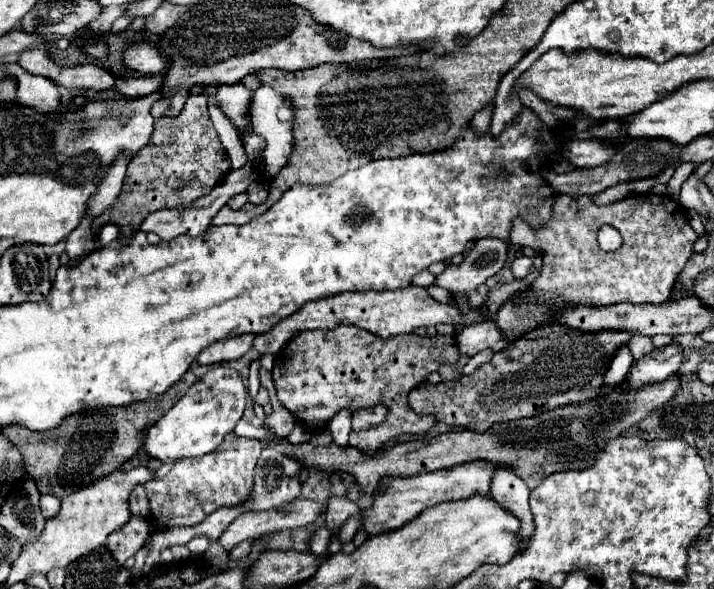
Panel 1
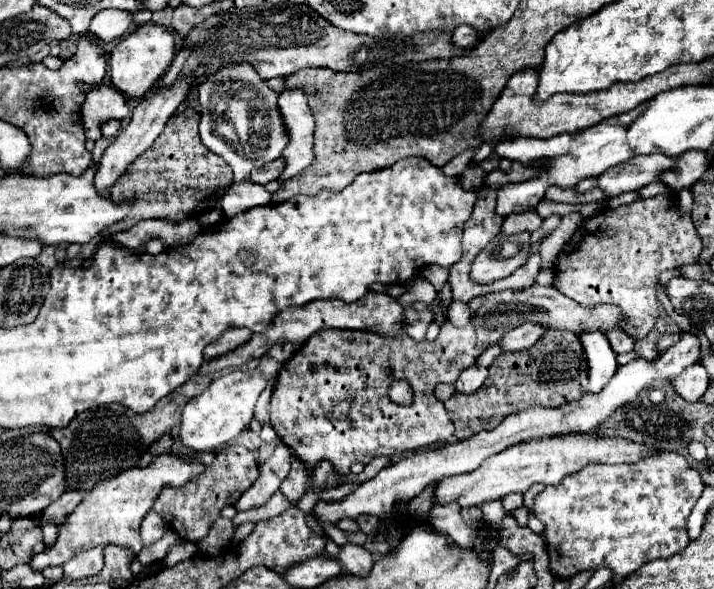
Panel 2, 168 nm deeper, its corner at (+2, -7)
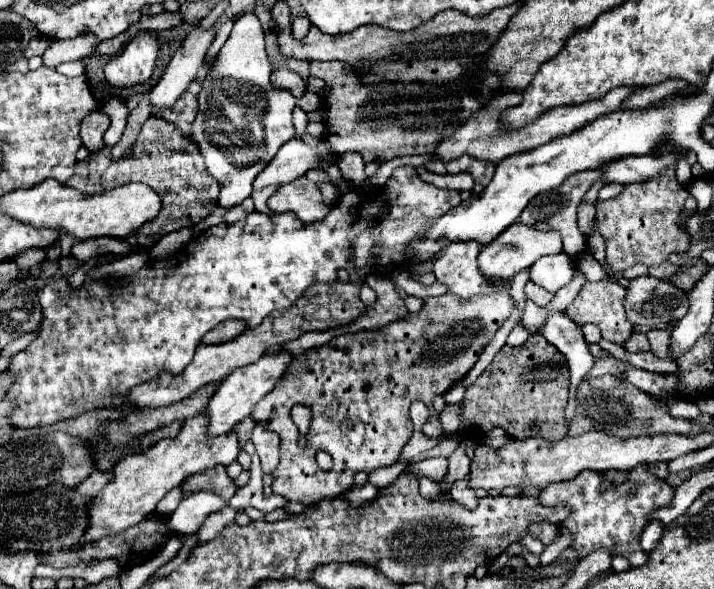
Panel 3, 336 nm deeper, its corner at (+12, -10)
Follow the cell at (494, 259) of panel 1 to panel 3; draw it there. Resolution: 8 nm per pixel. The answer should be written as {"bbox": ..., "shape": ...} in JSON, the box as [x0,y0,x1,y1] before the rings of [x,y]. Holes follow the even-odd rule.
{"bbox":[478,222,562,280],"shape":[[[514,222],[502,234],[498,234],[488,246],[480,250],[478,266],[480,266],[480,272],[488,278],[508,280],[508,278],[514,278],[520,270],[532,266],[538,258],[546,254],[560,254],[560,252],[562,252],[562,240],[558,232],[538,232],[528,224]]]}

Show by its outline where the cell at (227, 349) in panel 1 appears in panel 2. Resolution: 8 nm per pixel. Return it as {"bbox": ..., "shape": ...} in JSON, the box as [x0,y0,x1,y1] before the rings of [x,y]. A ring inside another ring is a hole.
{"bbox":[204,327,252,359],"shape":[[[244,327],[228,329],[228,331],[224,331],[216,341],[212,341],[212,343],[206,345],[204,357],[206,357],[206,359],[212,359],[212,357],[218,357],[218,355],[222,355],[222,353],[226,353],[226,351],[232,351],[232,349],[236,349],[238,345],[246,343],[246,341],[250,339],[250,335],[252,335],[252,331],[248,331],[248,329],[244,329]]]}

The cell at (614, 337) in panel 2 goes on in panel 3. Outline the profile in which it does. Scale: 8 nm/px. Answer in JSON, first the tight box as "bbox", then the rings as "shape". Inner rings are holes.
{"bbox":[582,324,602,344],"shape":[[[594,324],[582,326],[582,334],[584,334],[588,344],[600,344],[600,340],[602,340],[602,334],[600,334],[600,330]]]}

